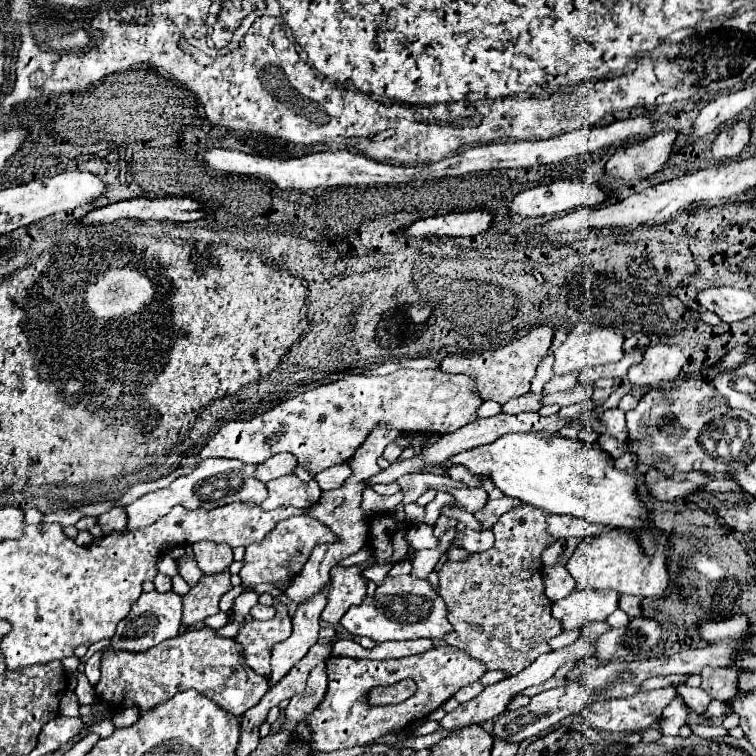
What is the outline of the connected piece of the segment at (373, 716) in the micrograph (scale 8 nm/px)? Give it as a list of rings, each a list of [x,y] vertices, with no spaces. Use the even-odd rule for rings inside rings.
[[[440,644],[432,650],[416,656],[396,658],[396,660],[358,660],[358,658],[334,658],[326,660],[328,672],[328,692],[318,708],[306,716],[306,726],[310,730],[312,752],[332,752],[342,748],[364,746],[394,728],[404,728],[410,722],[424,720],[430,712],[440,708],[448,698],[452,698],[460,688],[478,682],[486,672],[486,664],[472,658],[470,654]],[[404,678],[412,678],[418,686],[416,694],[400,704],[372,706],[368,704],[368,692],[376,686],[390,686]]]

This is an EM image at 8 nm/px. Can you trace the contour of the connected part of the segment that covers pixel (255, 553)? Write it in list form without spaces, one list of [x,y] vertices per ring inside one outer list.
[[[290,516],[286,520],[280,520],[276,528],[258,544],[250,544],[246,548],[244,556],[244,566],[240,570],[240,578],[244,584],[268,584],[268,582],[290,582],[306,564],[310,558],[310,552],[316,544],[324,542],[334,542],[336,536],[332,534],[330,528],[320,524],[318,520],[310,516]]]

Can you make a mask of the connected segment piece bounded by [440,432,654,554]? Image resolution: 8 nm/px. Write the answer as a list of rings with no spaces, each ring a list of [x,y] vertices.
[[[538,432],[506,434],[492,444],[454,454],[440,466],[446,470],[452,466],[464,466],[472,476],[490,478],[494,486],[500,488],[506,496],[520,498],[526,504],[542,508],[546,514],[578,516],[592,524],[604,524],[608,528],[636,530],[640,526],[650,526],[640,536],[640,544],[648,554],[654,552],[654,522],[642,520],[648,516],[648,510],[636,496],[636,476],[616,470],[610,454],[600,450],[598,444],[596,448],[590,448],[580,440],[544,436]]]

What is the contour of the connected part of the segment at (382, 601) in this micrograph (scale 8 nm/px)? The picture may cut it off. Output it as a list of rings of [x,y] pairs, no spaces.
[[[412,574],[406,576],[386,576],[386,580],[376,588],[374,598],[368,598],[348,608],[342,616],[340,624],[354,636],[366,636],[374,642],[386,640],[412,640],[412,638],[442,638],[444,634],[452,632],[450,622],[446,620],[446,604],[440,600],[436,590],[428,584],[428,580],[414,578]]]

